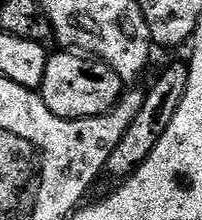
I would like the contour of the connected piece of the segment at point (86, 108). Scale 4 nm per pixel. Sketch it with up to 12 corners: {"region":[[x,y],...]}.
{"region":[[73,50],[47,62],[41,101],[64,120],[107,114],[123,81]]}

